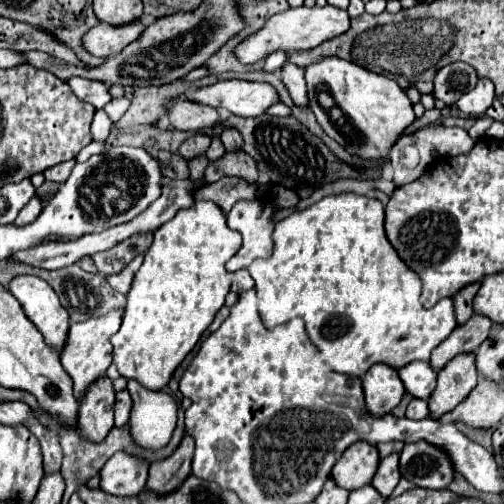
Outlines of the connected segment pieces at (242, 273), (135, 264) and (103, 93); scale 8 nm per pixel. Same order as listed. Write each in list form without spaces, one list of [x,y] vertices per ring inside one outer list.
[[[237,270],[231,274],[231,290],[235,294],[241,294],[241,292],[253,288],[253,284],[255,284],[255,280],[251,278],[249,270]]]
[[[141,254],[141,256],[137,256],[131,264],[127,264],[119,274],[115,274],[115,276],[107,276],[109,284],[111,284],[117,292],[127,294],[127,292],[129,292],[129,288],[131,288],[131,282],[133,282],[133,274],[139,270],[141,262],[143,262],[143,254]]]
[[[75,76],[75,78],[69,78],[67,84],[69,84],[69,88],[75,92],[77,98],[81,98],[83,102],[93,104],[97,110],[103,108],[103,106],[111,100],[111,96],[109,96],[109,92],[107,92],[109,86],[103,84],[103,82],[85,80],[85,78]]]

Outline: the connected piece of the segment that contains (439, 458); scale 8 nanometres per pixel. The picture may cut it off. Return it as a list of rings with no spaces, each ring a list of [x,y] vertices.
[[[431,442],[405,444],[399,458],[401,474],[421,488],[447,488],[455,478],[449,454]]]

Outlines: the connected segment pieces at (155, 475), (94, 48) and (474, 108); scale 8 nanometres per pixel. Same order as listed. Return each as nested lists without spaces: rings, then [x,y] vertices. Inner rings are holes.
[[[185,434],[181,444],[175,448],[175,452],[169,458],[151,462],[147,488],[157,494],[167,494],[167,492],[177,490],[179,484],[191,474],[193,452],[195,452],[195,446],[191,446],[191,438],[187,438]]]
[[[141,20],[129,22],[127,26],[107,26],[101,22],[83,36],[83,44],[93,56],[115,56],[127,44],[137,40],[143,30],[145,24]]]
[[[479,78],[477,86],[459,98],[457,106],[467,114],[485,114],[493,98],[495,98],[493,82],[489,78]]]

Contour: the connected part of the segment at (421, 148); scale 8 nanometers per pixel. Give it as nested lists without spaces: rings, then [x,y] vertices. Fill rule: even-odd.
[[[427,126],[427,128],[421,128],[409,136],[401,136],[395,146],[391,148],[391,154],[389,154],[389,160],[393,164],[393,170],[395,170],[395,186],[401,186],[401,184],[409,184],[413,180],[417,180],[431,164],[433,156],[431,152],[437,150],[441,156],[457,156],[457,154],[467,154],[471,148],[473,148],[475,140],[469,136],[467,130],[463,128],[445,128],[445,126]]]

